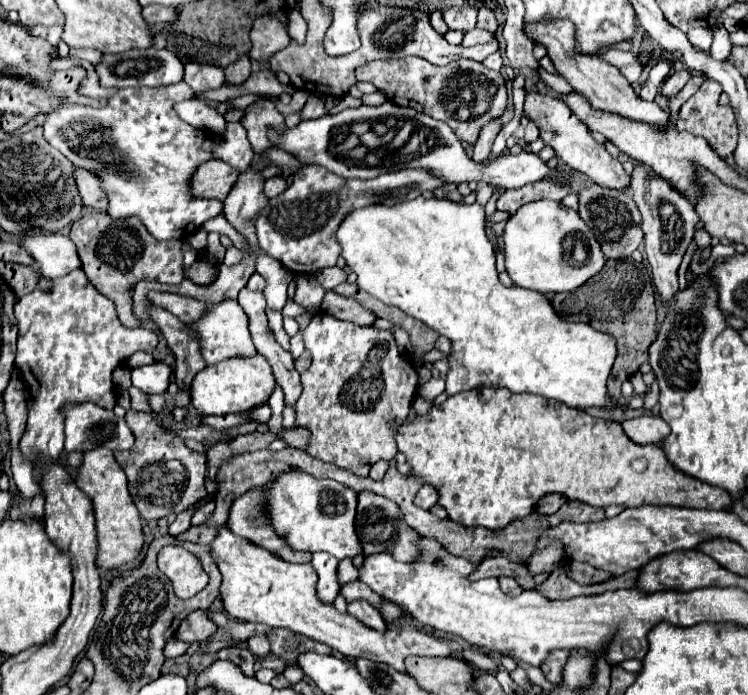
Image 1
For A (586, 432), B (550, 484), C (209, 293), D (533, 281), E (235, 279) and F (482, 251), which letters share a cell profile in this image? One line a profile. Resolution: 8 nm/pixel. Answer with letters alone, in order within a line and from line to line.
A B
C E
D
F

